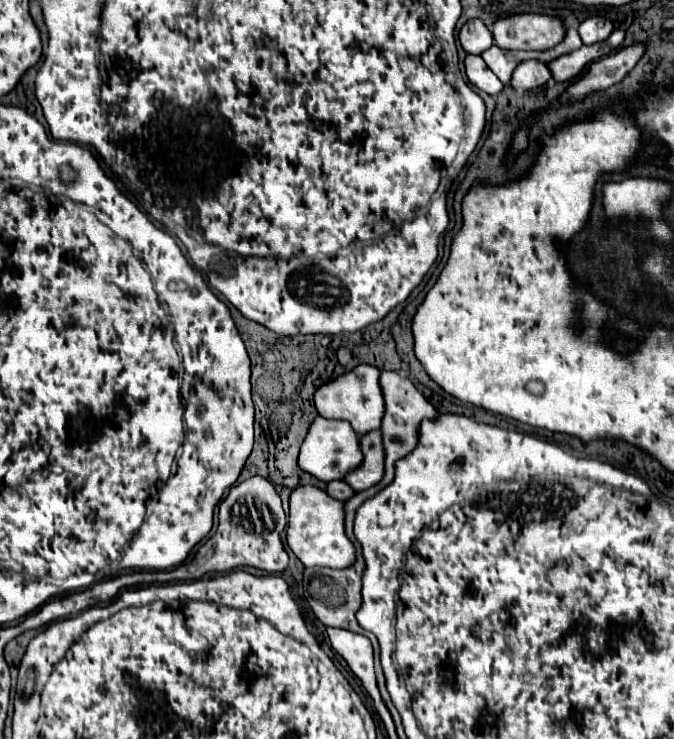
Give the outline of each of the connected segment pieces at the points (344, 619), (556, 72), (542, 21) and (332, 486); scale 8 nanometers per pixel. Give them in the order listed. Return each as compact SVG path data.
M358 557L354 565L346 569L324 569L324 567L310 567L304 569L304 599L312 607L314 615L326 625L326 627L342 627L360 635L370 635L364 631L358 621L356 621L356 611L362 605L362 595L360 595L360 585L362 585L362 569L364 561Z
M616 29L616 31L612 31L612 35L606 41L590 45L590 47L582 45L580 49L550 61L548 67L556 81L570 81L570 79L578 77L586 65L590 65L592 61L598 61L598 59L610 55L614 49L618 49L622 45L622 41L624 41L624 31Z
M522 13L494 23L494 43L510 51L546 51L564 39L564 27L558 17Z
M344 481L326 483L326 493L330 493L330 497L334 497L338 501L346 501L346 499L350 499L354 495L354 491Z

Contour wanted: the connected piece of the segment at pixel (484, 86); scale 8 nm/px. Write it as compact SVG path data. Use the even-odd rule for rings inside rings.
M466 55L464 59L464 65L466 65L466 75L470 79L472 85L476 85L480 91L488 93L488 95L498 95L504 85L500 83L500 79L486 67L484 59L478 57L478 55Z

